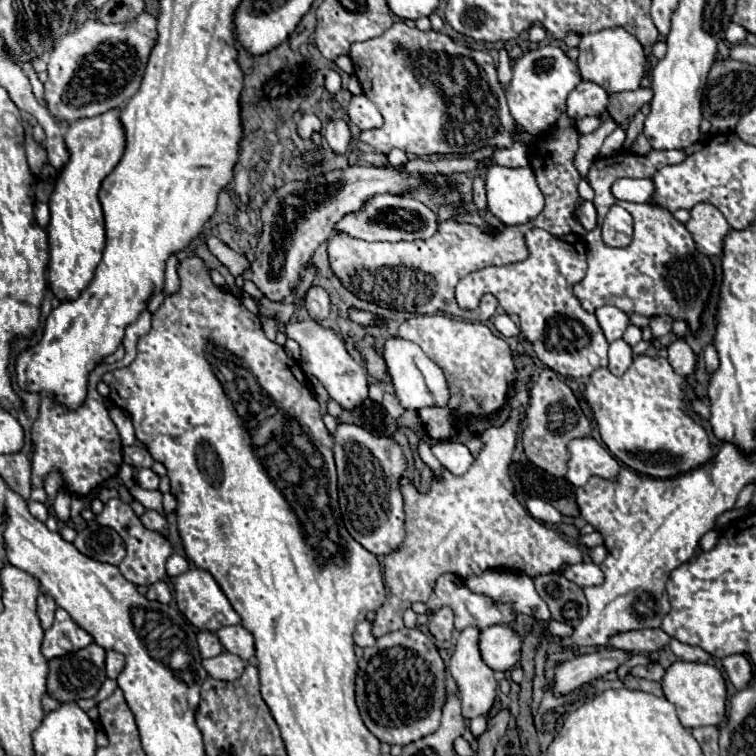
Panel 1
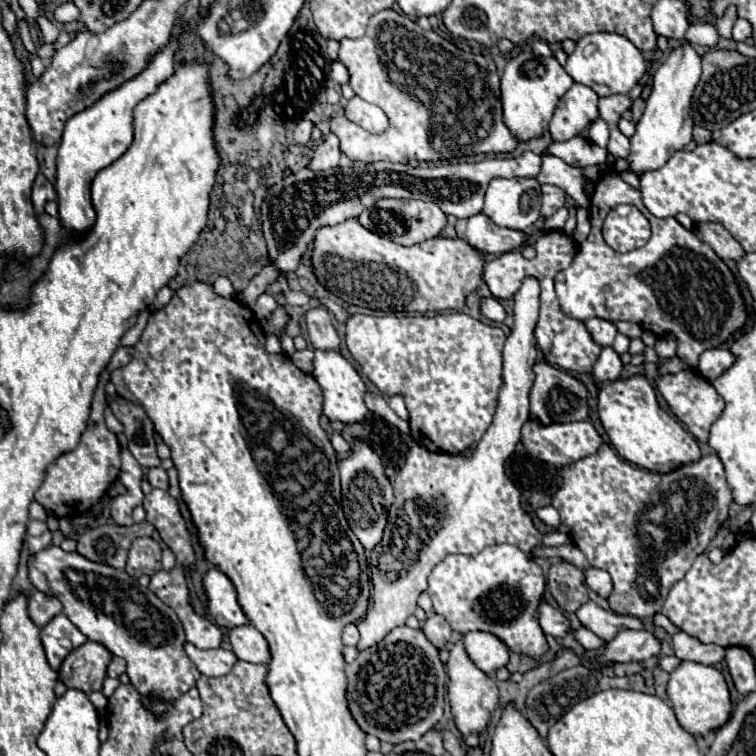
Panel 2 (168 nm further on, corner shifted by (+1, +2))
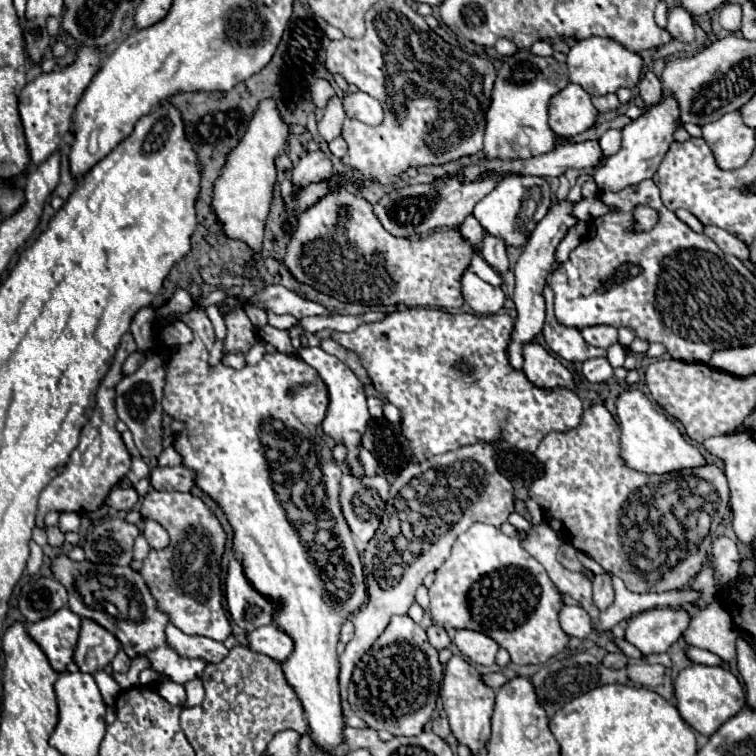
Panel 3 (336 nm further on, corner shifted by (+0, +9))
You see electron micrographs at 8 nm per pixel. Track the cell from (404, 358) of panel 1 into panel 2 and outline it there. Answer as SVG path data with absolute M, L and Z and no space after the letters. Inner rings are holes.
M393 395L393 397L389 399L389 405L391 405L391 409L393 409L401 419L409 419L409 413L407 413L407 407L405 407L405 401L403 401L401 395Z

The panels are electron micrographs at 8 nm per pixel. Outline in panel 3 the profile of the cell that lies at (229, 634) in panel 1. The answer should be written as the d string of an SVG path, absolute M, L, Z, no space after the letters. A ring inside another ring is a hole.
M274 624L250 632L248 642L254 652L266 654L278 662L284 662L284 658L292 654L292 638L288 638L288 634L284 634L284 630L280 630Z

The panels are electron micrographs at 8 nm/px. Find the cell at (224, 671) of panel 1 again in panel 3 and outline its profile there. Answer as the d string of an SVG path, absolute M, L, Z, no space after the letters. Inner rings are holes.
M174 624L166 626L166 642L182 658L204 658L206 662L220 662L228 656L228 648L222 642L216 642L206 636L188 636Z

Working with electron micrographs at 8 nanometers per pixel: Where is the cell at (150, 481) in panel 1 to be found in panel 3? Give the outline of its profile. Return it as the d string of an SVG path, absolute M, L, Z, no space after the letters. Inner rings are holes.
M174 466L174 468L154 468L150 474L150 484L154 490L160 492L190 492L196 480L196 472L188 470L186 466Z

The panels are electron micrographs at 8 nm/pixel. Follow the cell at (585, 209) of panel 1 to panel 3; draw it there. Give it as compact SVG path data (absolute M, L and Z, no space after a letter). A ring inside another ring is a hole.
M578 222L574 228L570 228L568 236L562 240L562 244L560 244L558 250L556 250L556 262L558 262L558 264L568 260L568 254L582 242L584 234L586 234L586 222Z

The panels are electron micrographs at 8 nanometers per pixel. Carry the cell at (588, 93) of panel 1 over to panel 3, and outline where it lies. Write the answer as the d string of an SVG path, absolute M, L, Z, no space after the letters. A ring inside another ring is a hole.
M568 84L548 104L548 126L556 136L570 138L594 126L598 114L592 98L578 84Z

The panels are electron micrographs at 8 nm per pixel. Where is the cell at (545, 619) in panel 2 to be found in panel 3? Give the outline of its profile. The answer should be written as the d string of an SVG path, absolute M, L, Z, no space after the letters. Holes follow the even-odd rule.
M564 606L560 610L560 626L568 636L586 638L592 632L592 618L582 606Z

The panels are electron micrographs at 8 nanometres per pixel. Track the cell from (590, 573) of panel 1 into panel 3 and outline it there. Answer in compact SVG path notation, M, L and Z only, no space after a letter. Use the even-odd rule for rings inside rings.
M602 574L602 576L594 576L594 604L598 610L606 610L608 606L612 606L614 602L614 588L610 584L610 576Z

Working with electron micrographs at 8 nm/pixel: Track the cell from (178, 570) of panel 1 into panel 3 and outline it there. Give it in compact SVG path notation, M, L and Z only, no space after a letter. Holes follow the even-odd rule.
M144 518L144 528L142 528L144 538L152 548L164 548L168 544L168 532L156 522L156 520L146 520Z

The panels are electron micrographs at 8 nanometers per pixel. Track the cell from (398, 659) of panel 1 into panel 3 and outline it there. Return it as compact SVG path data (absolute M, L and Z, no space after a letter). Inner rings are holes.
M394 616L368 654L358 662L348 688L348 702L352 712L374 730L388 730L394 736L418 736L436 706L440 680L442 664L438 662L436 648L426 638L426 630L410 616Z

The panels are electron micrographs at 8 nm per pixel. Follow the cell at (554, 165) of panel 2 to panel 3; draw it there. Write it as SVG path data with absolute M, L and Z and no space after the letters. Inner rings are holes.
M528 50L504 58L486 114L482 154L486 158L532 158L552 150L556 136L548 128L548 102L566 84L568 68L554 58L534 56Z

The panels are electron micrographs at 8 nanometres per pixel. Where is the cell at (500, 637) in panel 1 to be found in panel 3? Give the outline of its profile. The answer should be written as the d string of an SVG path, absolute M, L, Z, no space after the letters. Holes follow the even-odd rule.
M456 630L456 636L452 642L462 652L462 656L466 656L470 662L476 662L482 666L494 664L498 644L492 638L488 638L486 634L472 632L472 630Z

